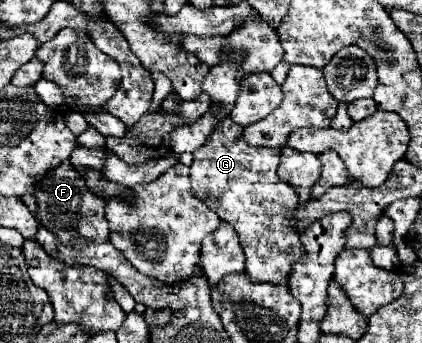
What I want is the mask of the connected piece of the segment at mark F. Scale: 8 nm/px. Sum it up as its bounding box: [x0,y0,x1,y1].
[36,162,108,244]

